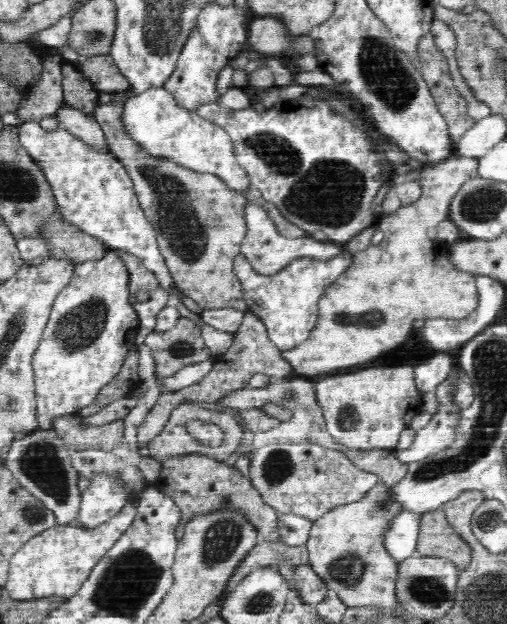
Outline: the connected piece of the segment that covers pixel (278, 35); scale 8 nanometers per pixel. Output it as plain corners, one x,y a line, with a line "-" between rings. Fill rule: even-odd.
254,16
247,37
248,50
273,55
285,51
285,46
291,36
287,27
279,19
272,16

